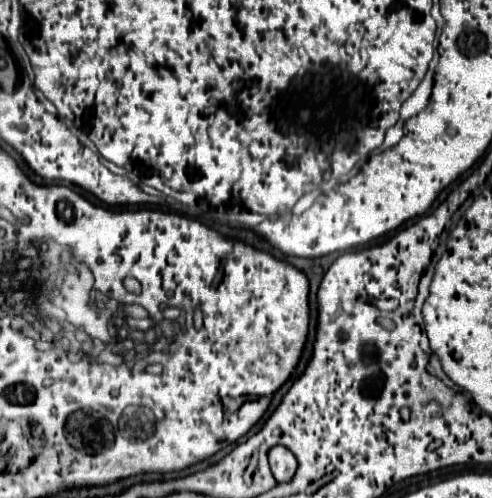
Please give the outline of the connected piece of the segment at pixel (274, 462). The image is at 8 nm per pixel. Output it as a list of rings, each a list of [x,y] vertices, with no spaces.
[[[272,446],[268,452],[268,460],[270,460],[270,470],[274,474],[274,478],[278,482],[290,480],[296,472],[296,458],[292,456],[292,452],[284,446]]]

